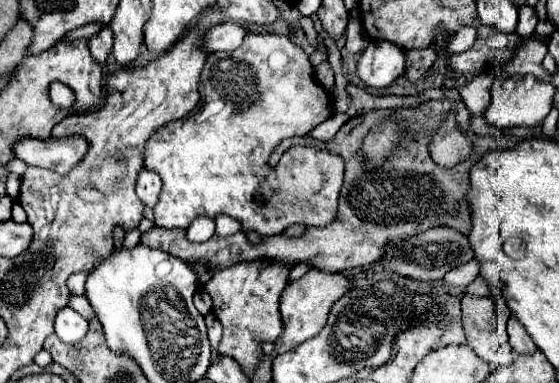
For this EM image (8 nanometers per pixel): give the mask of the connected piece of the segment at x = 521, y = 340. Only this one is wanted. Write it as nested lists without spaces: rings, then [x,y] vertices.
[[[513,317],[509,319],[509,343],[513,347],[515,353],[519,355],[527,355],[527,353],[533,353],[537,347],[533,343],[533,339],[529,337],[529,333],[525,331],[525,327],[521,327],[521,323],[517,323]]]

